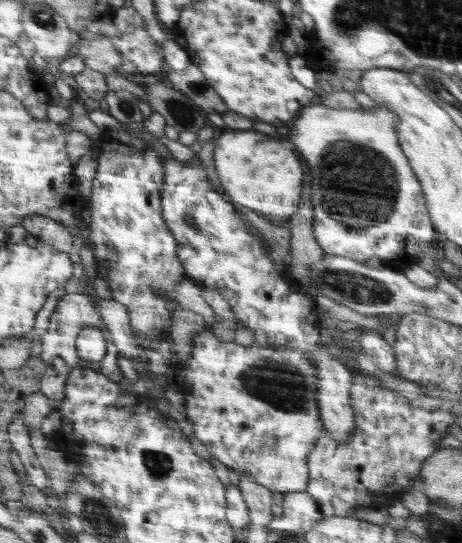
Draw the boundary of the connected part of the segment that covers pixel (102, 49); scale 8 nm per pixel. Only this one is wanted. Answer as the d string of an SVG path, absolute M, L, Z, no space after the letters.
M108 37L79 39L78 53L71 54L71 56L74 55L82 55L82 58L85 58L86 69L92 69L105 75L115 74L118 66L125 62Z

